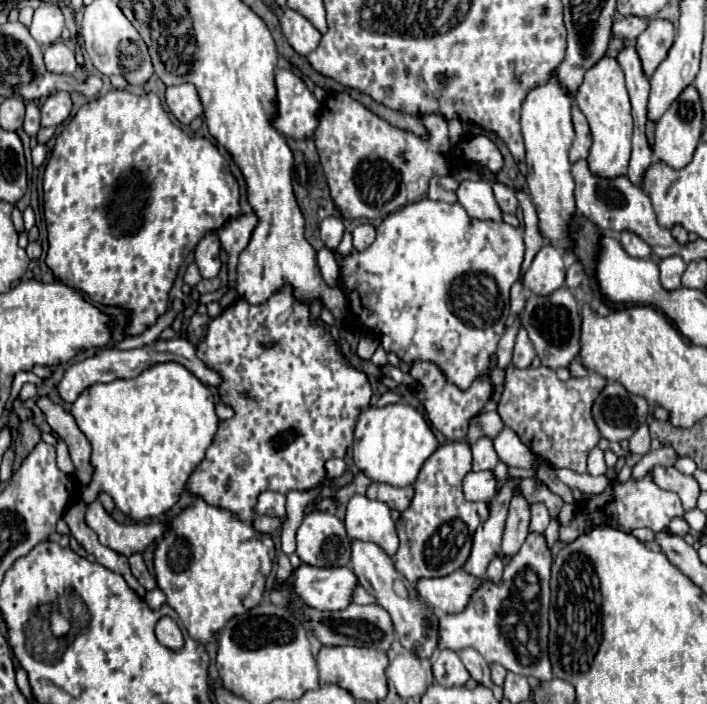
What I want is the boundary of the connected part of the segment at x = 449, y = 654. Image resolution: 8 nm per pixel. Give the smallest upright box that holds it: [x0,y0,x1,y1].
[432,649,470,687]

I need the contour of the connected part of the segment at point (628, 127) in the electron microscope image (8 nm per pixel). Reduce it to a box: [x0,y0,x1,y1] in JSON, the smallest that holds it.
[576,57,632,177]

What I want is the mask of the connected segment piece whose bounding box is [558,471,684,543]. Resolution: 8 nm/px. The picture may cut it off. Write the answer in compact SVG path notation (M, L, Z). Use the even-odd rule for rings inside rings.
M648 471L642 479L630 477L626 483L612 481L602 493L588 495L588 499L582 503L580 511L574 515L574 519L568 525L560 525L560 541L572 543L580 533L588 533L592 527L612 527L622 529L624 533L632 533L638 527L650 527L652 531L664 529L674 517L682 517L684 509L678 495L660 489L652 481L652 471Z

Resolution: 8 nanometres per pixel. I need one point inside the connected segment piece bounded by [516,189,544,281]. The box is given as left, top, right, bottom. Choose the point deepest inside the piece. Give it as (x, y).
(533, 240)

